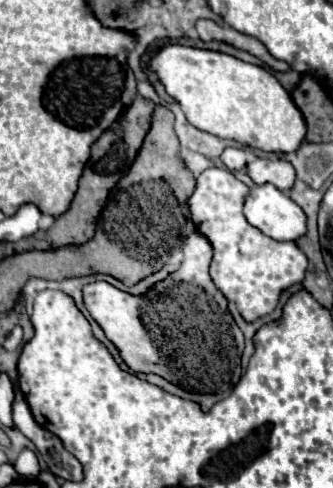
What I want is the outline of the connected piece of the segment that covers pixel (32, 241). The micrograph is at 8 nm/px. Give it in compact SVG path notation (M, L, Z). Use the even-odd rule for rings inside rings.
M144 97L134 99L134 103L120 117L120 121L116 121L114 127L108 129L94 143L90 163L86 163L86 171L82 173L78 195L74 197L70 211L66 211L66 215L56 217L54 225L48 229L50 233L46 231L46 233L42 233L42 237L38 235L38 237L26 239L26 251L30 251L30 249L56 249L56 247L62 247L62 245L82 245L82 243L88 243L94 237L96 223L100 219L102 207L108 201L110 191L116 187L116 183L122 179L122 175L126 175L128 165L132 165L134 159L138 157L142 141L144 141L146 133L150 131L154 107L156 107L156 103L150 101L150 99L144 99Z

